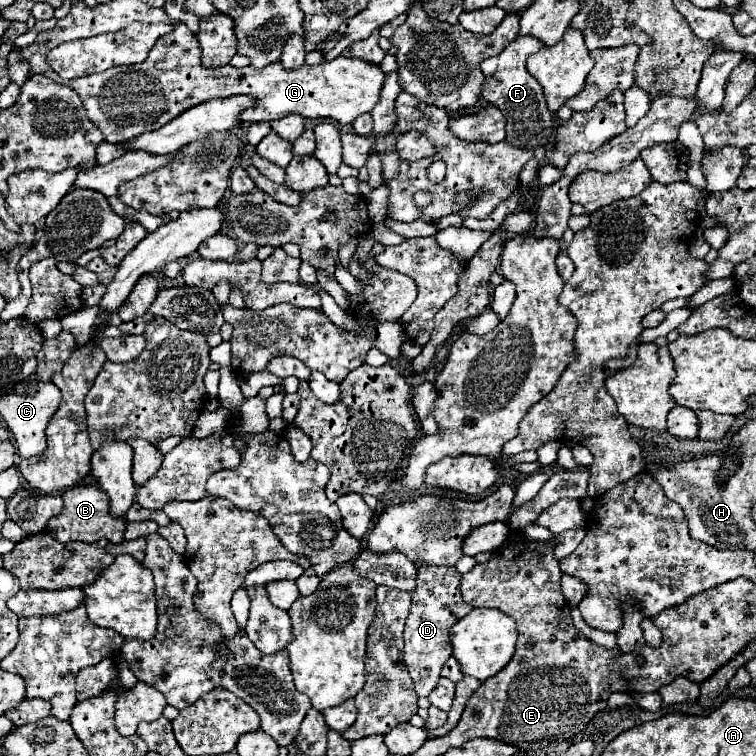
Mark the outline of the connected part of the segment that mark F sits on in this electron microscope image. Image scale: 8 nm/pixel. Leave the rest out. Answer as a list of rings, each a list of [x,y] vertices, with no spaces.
[[[518,36],[498,56],[486,58],[480,64],[480,68],[486,76],[484,86],[482,86],[482,98],[488,104],[494,104],[502,110],[502,114],[508,122],[506,124],[506,132],[508,132],[506,140],[510,144],[518,144],[520,148],[530,148],[530,150],[534,150],[538,146],[546,146],[554,134],[554,116],[544,102],[542,86],[526,70],[526,58],[532,52],[538,52],[542,46],[544,44],[534,36]]]

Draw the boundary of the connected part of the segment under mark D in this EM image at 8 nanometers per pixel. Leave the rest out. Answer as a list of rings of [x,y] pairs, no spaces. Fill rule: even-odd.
[[[420,564],[416,568],[416,590],[404,630],[404,662],[414,680],[418,696],[428,696],[440,680],[440,670],[450,658],[450,628],[472,610],[460,594],[460,572],[454,566]]]

